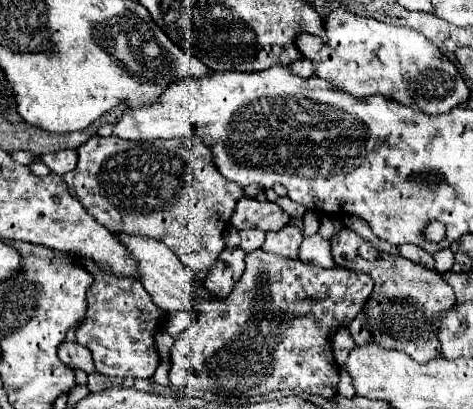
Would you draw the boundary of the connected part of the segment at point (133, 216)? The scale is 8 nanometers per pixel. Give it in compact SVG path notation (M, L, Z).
M93 136L79 146L77 168L65 174L65 182L73 198L107 230L111 232L135 232L151 236L171 248L183 266L193 274L197 284L203 284L205 274L213 268L217 256L225 248L223 232L229 226L229 218L239 198L245 196L243 188L229 182L213 168L211 150L199 142L199 138L175 138L175 140L147 140L131 142L115 136Z

